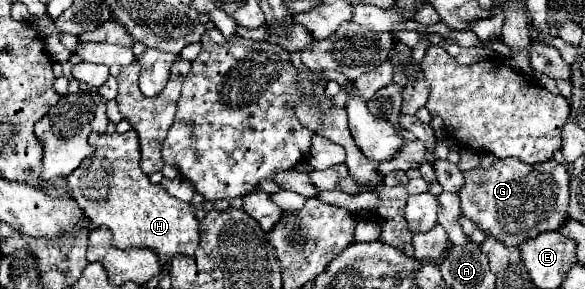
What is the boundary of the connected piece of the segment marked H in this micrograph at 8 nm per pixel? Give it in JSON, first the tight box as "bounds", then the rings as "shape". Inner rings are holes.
{"bounds":[69,132,199,260],"shape":[[[137,132],[125,134],[95,134],[91,136],[95,156],[103,164],[81,164],[69,176],[69,188],[79,208],[95,226],[107,226],[113,232],[113,246],[117,248],[151,248],[161,260],[175,254],[191,256],[199,244],[197,218],[191,204],[173,200],[161,184],[151,184],[149,176],[139,166],[139,138]],[[87,194],[107,194],[103,200],[87,200]]]}

